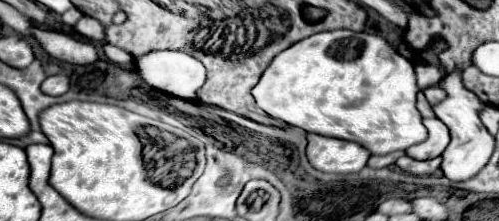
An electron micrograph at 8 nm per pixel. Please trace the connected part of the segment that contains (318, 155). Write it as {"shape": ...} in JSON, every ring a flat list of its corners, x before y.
{"shape":[[317,133,307,135,307,159,323,173,357,173,367,165,369,151,359,143,323,137]]}

